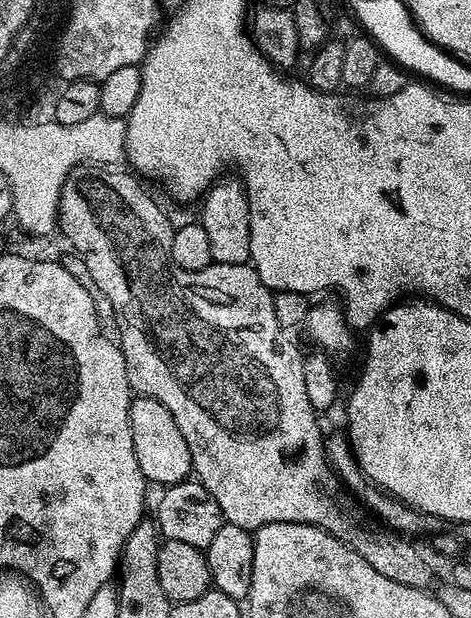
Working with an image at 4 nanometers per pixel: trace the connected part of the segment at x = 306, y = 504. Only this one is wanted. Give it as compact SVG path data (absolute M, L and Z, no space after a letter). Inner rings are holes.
M83 165L75 167L70 172L60 193L60 205L58 206L60 235L62 231L63 237L82 254L82 263L86 266L87 273L90 274L89 282L93 284L96 291L96 286L98 286L97 294L99 296L102 294L114 306L114 311L118 314L119 321L122 322L120 346L126 362L131 392L135 396L143 395L160 401L160 405L164 405L164 409L172 413L180 433L184 433L184 441L188 441L188 453L192 453L192 465L194 466L193 474L197 482L201 483L204 489L208 489L208 493L212 493L216 505L220 505L223 520L232 525L240 525L240 529L251 533L258 531L264 525L273 523L307 523L341 539L353 551L360 553L360 557L364 557L364 561L368 561L368 565L372 565L376 573L388 577L388 581L400 581L400 585L408 585L412 589L421 591L433 588L435 586L434 571L422 560L421 553L409 543L411 541L409 538L399 537L386 529L365 531L364 528L354 524L352 516L341 515L338 512L337 495L340 482L337 475L331 471L330 463L326 459L323 447L324 430L322 431L321 425L318 424L319 412L315 411L308 401L308 392L304 386L304 365L302 364L304 355L303 352L298 352L296 344L286 340L289 339L287 332L282 330L280 321L276 321L276 309L272 309L274 297L270 288L264 285L264 281L260 281L260 277L254 272L249 262L220 264L212 261L203 271L186 271L183 267L179 267L172 254L175 224L170 224L170 219L162 212L161 205L137 183L139 180L129 170L121 171L120 168L121 166L118 165Z

